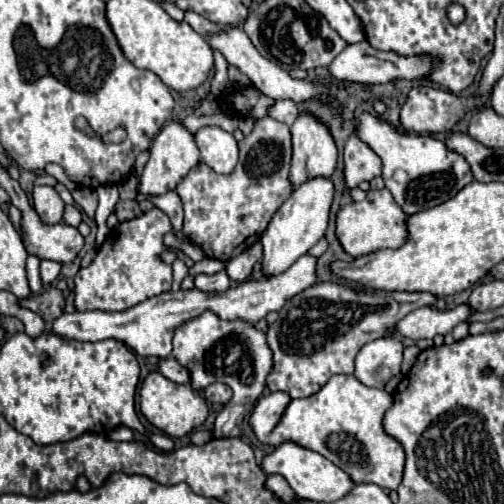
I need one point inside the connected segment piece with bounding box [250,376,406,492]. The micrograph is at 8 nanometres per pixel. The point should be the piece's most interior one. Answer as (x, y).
(343, 422)

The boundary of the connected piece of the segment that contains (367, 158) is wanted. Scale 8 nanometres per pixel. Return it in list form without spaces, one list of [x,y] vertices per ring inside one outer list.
[[[350,134],[346,148],[344,148],[344,186],[346,190],[358,188],[360,182],[370,182],[372,178],[382,174],[380,158],[356,138],[356,134]]]

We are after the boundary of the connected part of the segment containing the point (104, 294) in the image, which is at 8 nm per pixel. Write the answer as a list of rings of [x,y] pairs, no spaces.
[[[152,208],[134,220],[120,222],[98,248],[92,264],[78,270],[74,278],[74,308],[80,312],[124,312],[152,296],[168,292],[172,286],[172,266],[162,262],[160,254],[167,250],[162,238],[170,230],[172,226],[168,216],[158,208]]]

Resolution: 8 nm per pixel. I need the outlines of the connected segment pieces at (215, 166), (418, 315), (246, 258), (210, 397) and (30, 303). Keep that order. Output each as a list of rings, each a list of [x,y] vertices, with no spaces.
[[[218,126],[202,128],[194,134],[202,160],[218,174],[232,174],[238,164],[238,142]]]
[[[432,306],[418,308],[402,318],[396,326],[398,336],[406,336],[412,340],[434,338],[436,334],[448,334],[458,322],[464,322],[472,312],[470,306],[456,306],[454,310],[438,310]]]
[[[256,242],[248,250],[244,250],[244,254],[240,254],[236,258],[230,258],[226,262],[226,274],[230,276],[232,282],[244,282],[250,276],[252,266],[260,258],[262,258],[262,246],[260,246],[260,242]]]
[[[214,382],[214,384],[210,384],[210,386],[204,390],[204,398],[206,398],[210,404],[214,404],[214,402],[226,404],[226,402],[232,398],[232,390],[230,390],[228,386],[220,384],[220,382]]]
[[[50,288],[42,294],[30,296],[28,300],[22,300],[22,306],[30,308],[38,316],[42,316],[42,320],[46,324],[52,324],[64,312],[64,296],[58,288]]]

